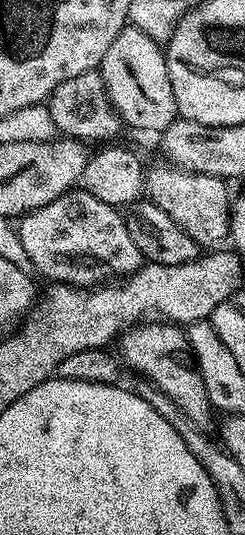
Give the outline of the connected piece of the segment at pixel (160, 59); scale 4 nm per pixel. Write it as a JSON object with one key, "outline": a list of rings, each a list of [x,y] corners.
{"outline":[[[125,26],[110,42],[110,50],[102,58],[98,69],[108,97],[121,121],[132,128],[141,128],[144,132],[163,134],[178,118],[174,90],[170,86],[168,58],[161,41],[150,38],[142,30]]]}

